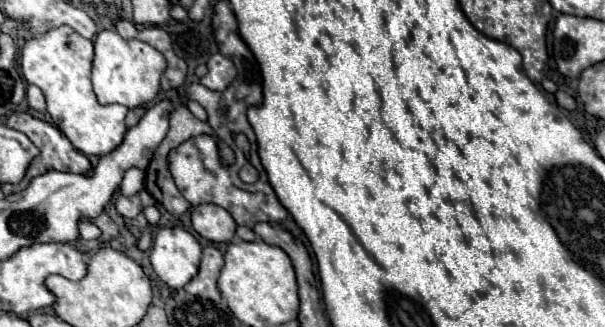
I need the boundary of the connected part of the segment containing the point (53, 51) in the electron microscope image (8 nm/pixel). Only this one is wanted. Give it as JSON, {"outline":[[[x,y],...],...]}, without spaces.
{"outline":[[[58,26],[50,28],[40,38],[26,40],[26,44],[22,46],[20,70],[28,84],[34,84],[42,90],[48,104],[48,114],[72,142],[72,146],[86,156],[106,156],[124,140],[124,118],[128,114],[128,108],[120,104],[98,104],[90,82],[92,58],[92,40],[82,38],[70,26]]]}

